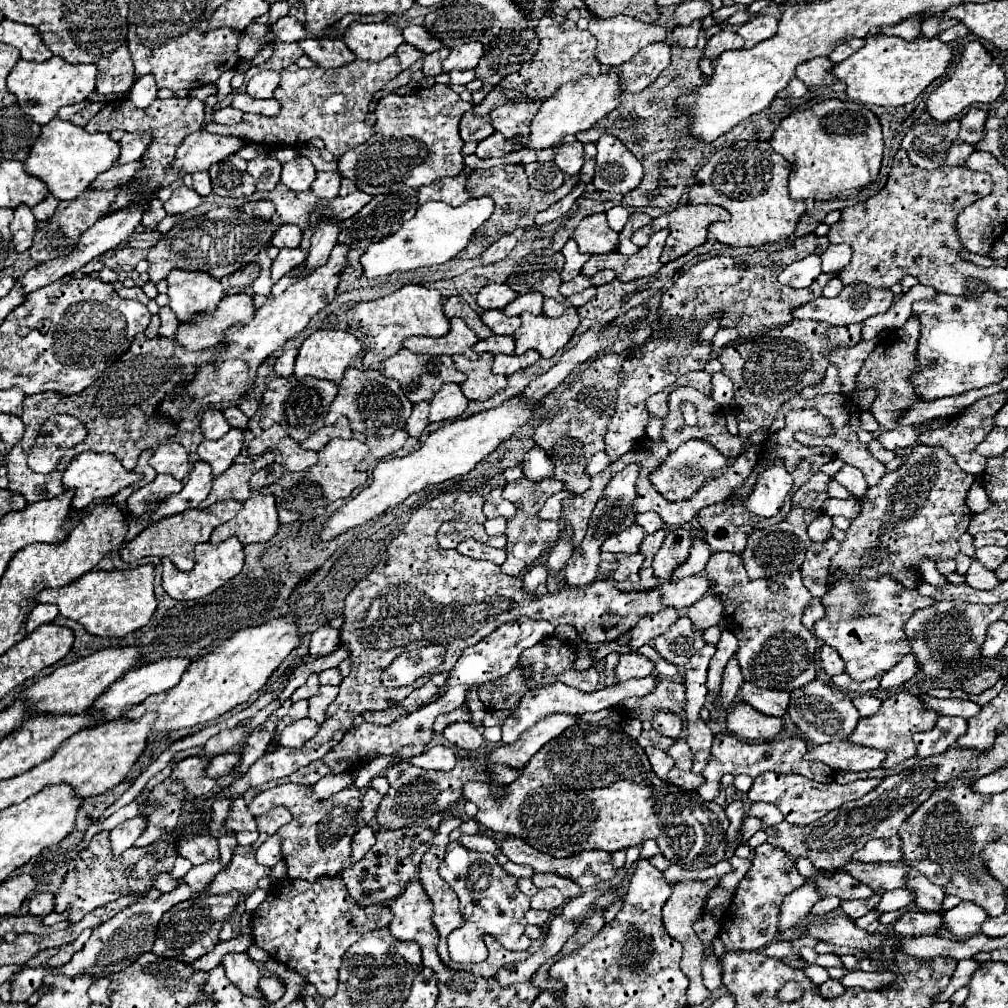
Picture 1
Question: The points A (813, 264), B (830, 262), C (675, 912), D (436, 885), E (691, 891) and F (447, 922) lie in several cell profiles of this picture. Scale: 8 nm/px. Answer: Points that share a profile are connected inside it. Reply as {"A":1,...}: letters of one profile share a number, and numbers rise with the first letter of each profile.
{"A":1,"B":2,"C":3,"D":4,"E":3,"F":4}

